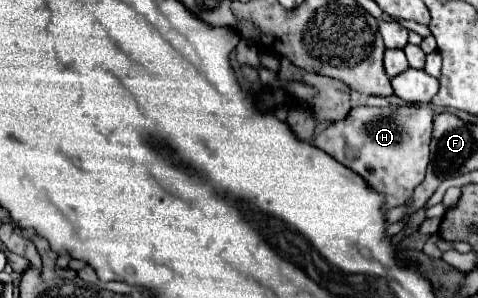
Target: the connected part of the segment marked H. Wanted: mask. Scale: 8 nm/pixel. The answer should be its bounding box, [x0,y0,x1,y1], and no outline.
[313,106,435,208]

